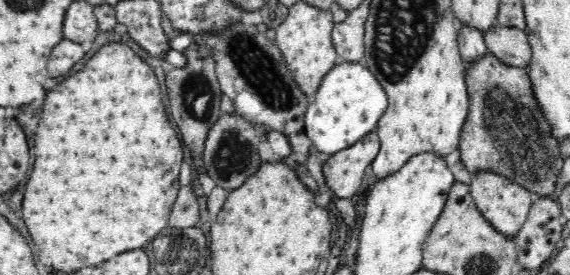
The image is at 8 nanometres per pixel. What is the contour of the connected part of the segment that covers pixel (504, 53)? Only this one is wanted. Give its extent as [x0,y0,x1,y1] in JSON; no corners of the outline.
[484,26,533,68]

